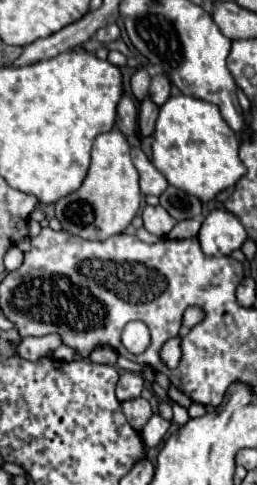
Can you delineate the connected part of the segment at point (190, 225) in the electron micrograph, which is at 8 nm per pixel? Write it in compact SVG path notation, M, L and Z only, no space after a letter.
M187 219L187 221L179 221L171 233L167 235L169 239L189 239L189 237L195 237L199 233L199 221L197 219Z

